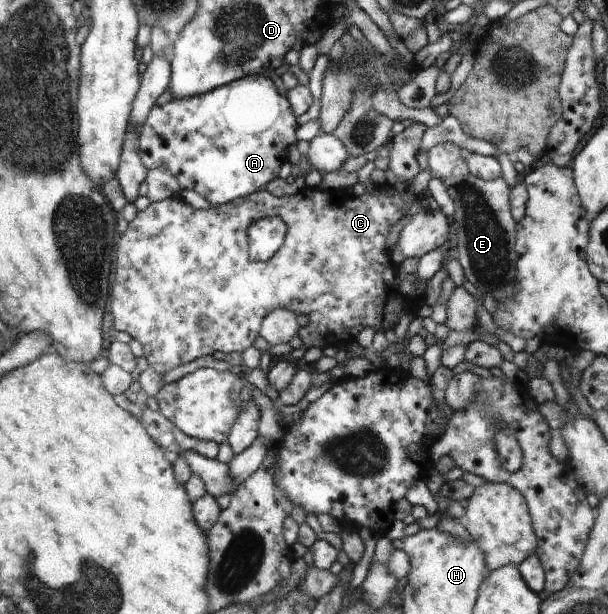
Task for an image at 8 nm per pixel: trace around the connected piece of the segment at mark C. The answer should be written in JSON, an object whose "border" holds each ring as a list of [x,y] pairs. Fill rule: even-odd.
{"border":[[[388,184],[388,190],[381,188],[374,188],[374,190],[366,195],[353,197],[349,193],[348,189],[324,191],[320,187],[302,187],[302,189],[291,196],[276,197],[270,195],[268,191],[257,191],[255,194],[246,195],[238,205],[234,203],[226,203],[222,207],[210,206],[208,209],[194,209],[187,203],[182,201],[182,198],[171,197],[159,202],[150,202],[150,205],[145,210],[139,211],[134,217],[133,221],[129,222],[127,231],[120,234],[118,242],[118,261],[116,261],[116,275],[113,275],[112,284],[112,299],[110,300],[110,309],[112,311],[112,317],[114,317],[114,327],[118,331],[125,331],[142,344],[143,356],[149,363],[149,367],[156,373],[166,373],[179,365],[189,363],[198,359],[198,357],[204,357],[204,355],[212,355],[214,351],[222,351],[222,353],[232,353],[236,351],[243,353],[254,343],[254,339],[258,337],[258,329],[263,325],[263,319],[267,317],[270,311],[276,311],[276,309],[288,309],[293,311],[296,315],[301,315],[303,324],[300,328],[300,338],[303,340],[303,344],[306,349],[312,347],[318,347],[325,349],[326,347],[332,347],[337,349],[340,347],[340,343],[344,343],[348,339],[350,341],[357,341],[356,335],[372,325],[375,331],[381,331],[386,333],[388,330],[394,329],[392,325],[398,321],[402,313],[406,312],[406,307],[402,307],[402,299],[414,299],[415,297],[422,297],[426,293],[426,283],[420,286],[421,279],[416,273],[402,273],[398,269],[398,275],[396,275],[396,269],[394,269],[394,261],[392,261],[392,267],[390,267],[390,249],[388,253],[384,249],[384,239],[388,235],[388,229],[402,217],[402,193],[394,189],[392,185]],[[266,217],[280,217],[286,225],[286,235],[284,238],[283,246],[276,251],[272,257],[266,262],[254,262],[250,259],[250,251],[248,245],[248,228],[258,219],[266,219]],[[394,303],[394,309],[392,309],[392,319],[380,319],[380,317],[386,317],[388,315],[388,305]],[[202,319],[208,319],[208,327],[200,327]]]}

